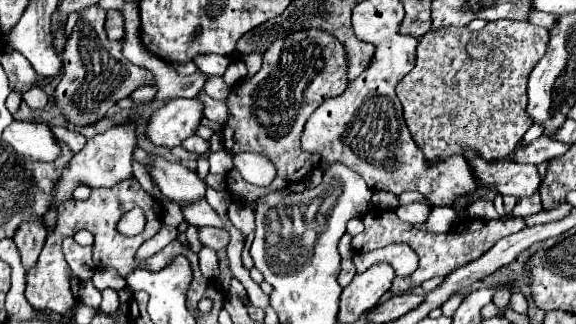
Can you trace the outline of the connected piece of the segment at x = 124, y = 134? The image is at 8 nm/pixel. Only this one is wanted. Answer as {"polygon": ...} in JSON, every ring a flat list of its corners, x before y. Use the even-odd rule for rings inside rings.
{"polygon":[[132,123,112,127,92,139,88,139,86,147,74,155,74,159,68,163,68,169,64,169,62,179,58,181,54,189,56,201,64,201,72,197,72,191,78,183,86,183,88,187,112,187,124,179,132,177,132,151,136,147,136,127]]}

